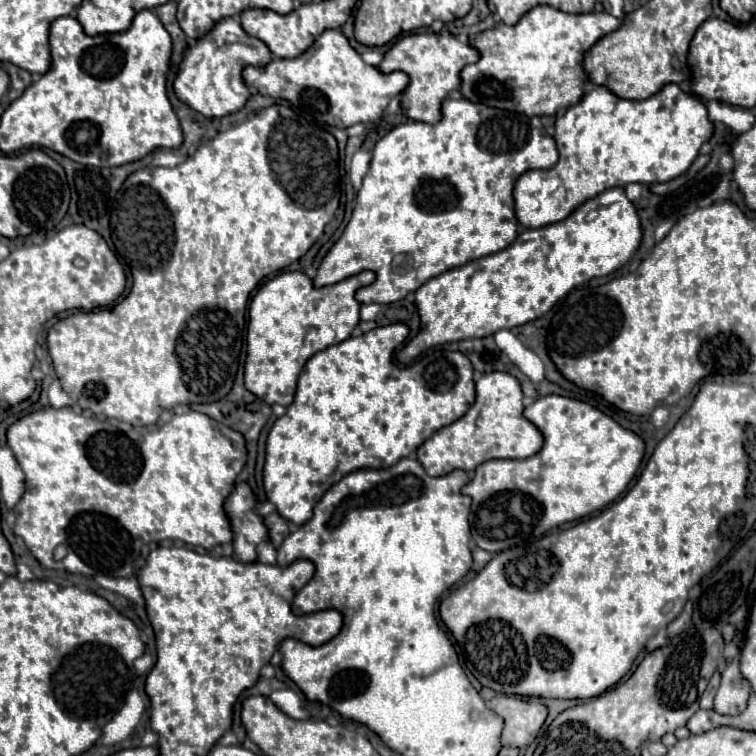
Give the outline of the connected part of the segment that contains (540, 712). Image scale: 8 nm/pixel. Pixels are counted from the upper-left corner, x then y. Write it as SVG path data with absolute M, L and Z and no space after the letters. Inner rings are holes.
M496 695L492 701L486 703L496 715L504 719L504 731L502 731L502 745L504 747L528 747L542 727L548 711L546 707L536 699L522 699L522 697L508 697L508 695Z

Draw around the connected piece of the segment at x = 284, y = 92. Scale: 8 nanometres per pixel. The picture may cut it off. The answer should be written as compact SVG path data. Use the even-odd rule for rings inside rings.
M326 29L302 55L294 59L272 59L266 67L244 67L244 83L258 89L262 95L290 101L294 107L308 109L316 121L346 129L354 123L370 123L382 117L390 99L400 95L410 77L406 73L380 73L366 65L362 57L350 47L342 31Z

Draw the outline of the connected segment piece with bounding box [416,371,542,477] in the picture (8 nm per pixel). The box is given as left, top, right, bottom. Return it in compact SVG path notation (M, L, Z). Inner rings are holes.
M484 373L476 381L476 401L464 417L452 425L436 431L418 449L418 461L428 475L446 475L454 469L474 471L480 463L490 459L528 459L542 447L540 431L522 415L522 389L510 373Z

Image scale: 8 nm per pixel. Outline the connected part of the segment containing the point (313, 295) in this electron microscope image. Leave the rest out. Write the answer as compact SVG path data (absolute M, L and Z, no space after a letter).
M362 271L358 275L352 275L350 279L344 279L334 285L326 285L316 289L304 273L280 273L272 279L268 279L258 293L252 297L250 307L248 307L248 333L246 333L246 365L244 365L244 385L250 393L254 393L258 399L262 399L268 405L280 403L288 407L294 401L294 391L296 391L296 381L298 375L308 361L318 351L324 351L330 345L336 345L344 339L350 337L352 329L360 321L360 303L354 299L354 293L370 285L374 281L372 271Z

